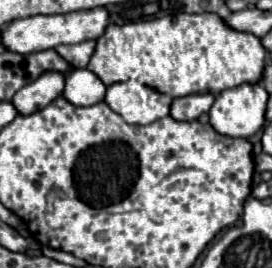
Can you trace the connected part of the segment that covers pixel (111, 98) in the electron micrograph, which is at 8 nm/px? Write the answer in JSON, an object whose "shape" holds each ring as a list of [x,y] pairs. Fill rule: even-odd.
{"shape":[[[127,80],[111,84],[107,88],[105,102],[129,124],[151,124],[159,118],[169,116],[173,98],[137,80]]]}

